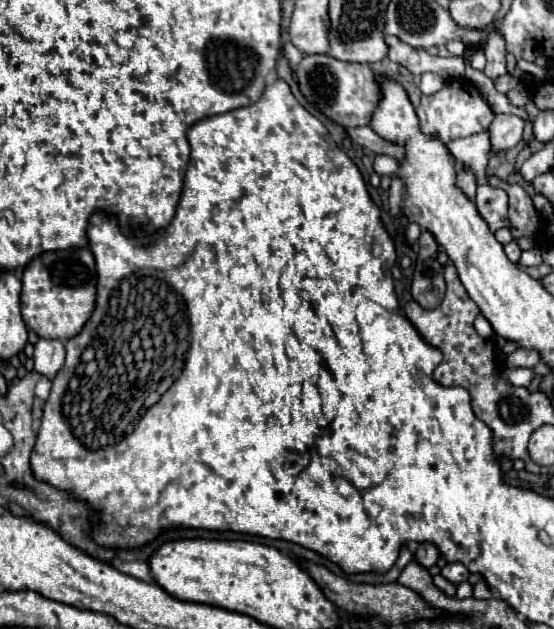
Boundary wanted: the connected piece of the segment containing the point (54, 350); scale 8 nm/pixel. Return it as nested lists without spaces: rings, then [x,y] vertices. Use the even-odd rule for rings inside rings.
[[[39,339],[35,343],[35,371],[53,379],[55,373],[63,367],[65,361],[65,345],[61,339]]]

